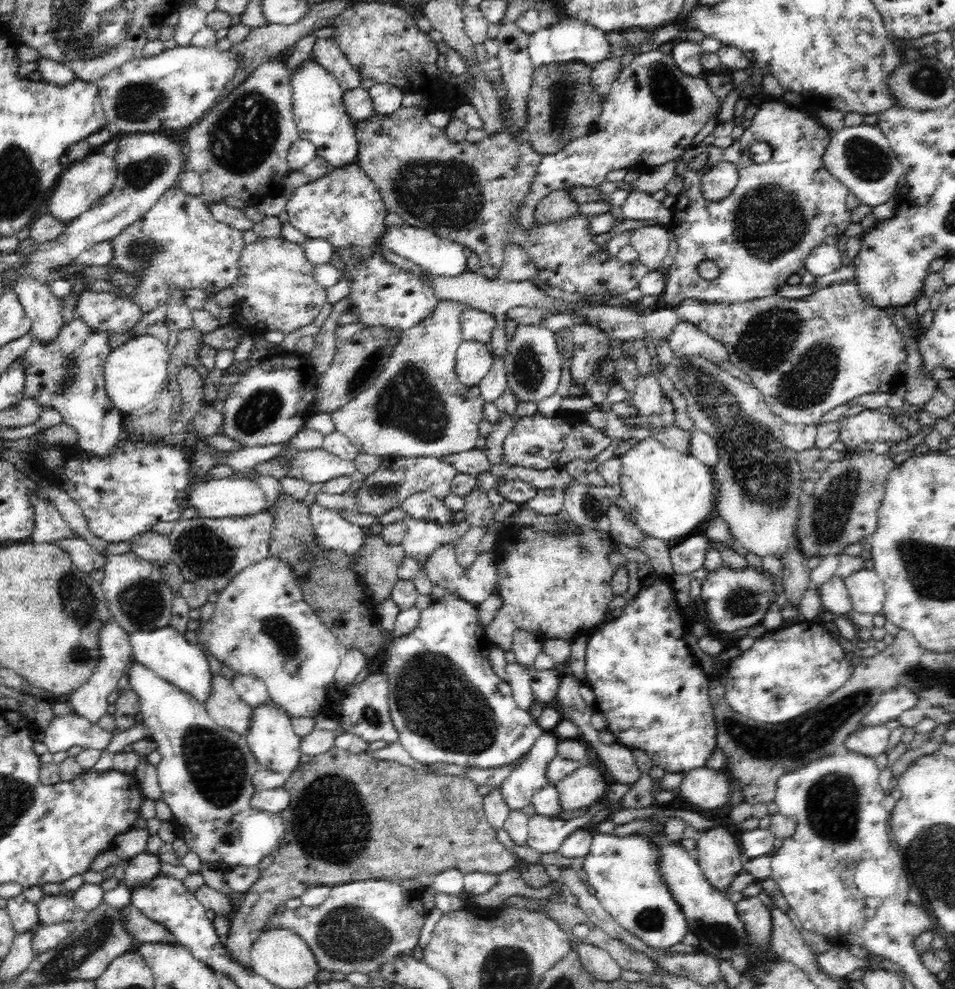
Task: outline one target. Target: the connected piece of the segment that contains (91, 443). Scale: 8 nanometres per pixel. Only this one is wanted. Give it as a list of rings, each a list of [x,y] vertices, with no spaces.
[[[76,318],[70,322],[62,324],[58,330],[58,336],[54,340],[36,340],[33,336],[30,348],[26,349],[23,355],[26,361],[25,380],[23,385],[24,396],[34,399],[40,405],[51,406],[60,412],[62,421],[72,427],[78,433],[78,448],[84,452],[93,453],[93,456],[102,456],[108,453],[121,436],[122,422],[125,414],[120,412],[114,404],[110,402],[105,391],[105,380],[103,368],[112,348],[108,345],[110,332],[90,328],[84,320]]]

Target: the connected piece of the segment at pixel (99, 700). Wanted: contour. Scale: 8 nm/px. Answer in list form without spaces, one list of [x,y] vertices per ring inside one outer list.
[[[110,617],[109,623],[101,628],[100,642],[102,660],[94,670],[94,674],[90,676],[90,680],[86,681],[79,691],[73,693],[68,702],[76,715],[92,723],[97,723],[102,716],[107,715],[108,696],[119,689],[118,681],[122,678],[130,656],[133,654],[129,633],[117,624],[114,617]]]

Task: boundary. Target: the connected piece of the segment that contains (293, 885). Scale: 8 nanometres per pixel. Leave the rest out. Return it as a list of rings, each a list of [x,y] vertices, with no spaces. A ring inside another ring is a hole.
[[[334,746],[298,766],[283,787],[291,794],[291,801],[281,812],[286,822],[282,844],[275,852],[274,861],[245,892],[240,909],[231,920],[227,940],[224,940],[229,955],[244,968],[252,967],[250,948],[274,911],[314,885],[334,887],[348,884],[350,880],[372,879],[400,883],[415,878],[422,886],[428,887],[437,874],[451,868],[464,874],[500,875],[509,868],[524,868],[527,864],[498,842],[497,830],[492,828],[485,815],[485,796],[478,792],[479,786],[462,776],[423,773],[400,762],[376,760],[371,752],[352,754]]]

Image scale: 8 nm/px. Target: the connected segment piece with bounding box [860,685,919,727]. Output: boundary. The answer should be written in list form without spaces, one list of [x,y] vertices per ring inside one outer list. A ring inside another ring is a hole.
[[[902,685],[889,689],[882,694],[877,704],[862,718],[864,727],[883,725],[890,720],[897,720],[906,710],[916,708],[919,698],[912,689]]]

